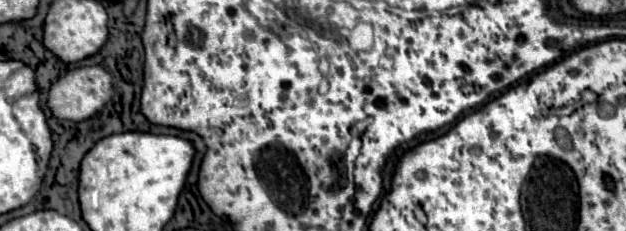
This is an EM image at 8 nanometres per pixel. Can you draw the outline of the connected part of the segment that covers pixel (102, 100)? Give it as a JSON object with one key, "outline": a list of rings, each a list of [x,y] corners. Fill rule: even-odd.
{"outline":[[[91,65],[91,67],[79,67],[75,71],[65,73],[65,83],[63,77],[51,83],[49,89],[49,99],[47,107],[57,119],[69,119],[69,121],[83,121],[91,115],[95,115],[109,99],[111,99],[111,77],[101,65]]]}

